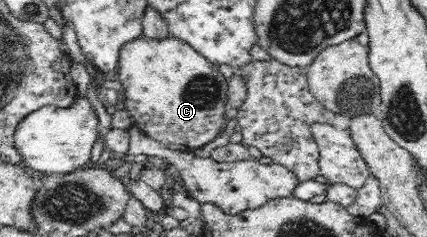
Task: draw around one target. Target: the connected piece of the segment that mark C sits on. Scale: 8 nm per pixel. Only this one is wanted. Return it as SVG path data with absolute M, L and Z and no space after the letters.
M171 35L163 37L163 39L153 39L151 37L137 37L133 41L128 41L121 46L118 57L118 67L112 77L118 79L123 84L123 105L129 116L134 121L133 125L137 126L141 132L155 139L159 144L172 150L181 150L189 152L195 148L201 148L205 144L213 142L218 137L218 132L223 127L223 113L226 111L225 103L227 103L227 81L228 79L221 74L219 68L211 63L207 58L203 57L198 51L195 51L186 41L172 37Z

